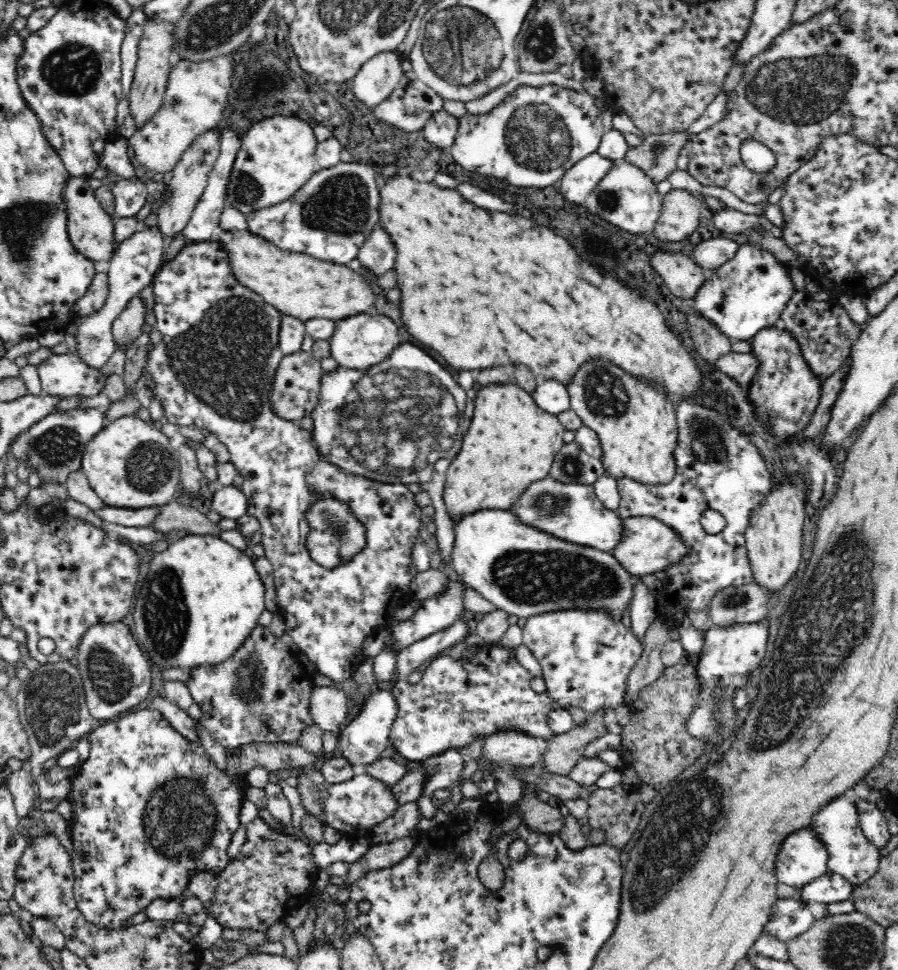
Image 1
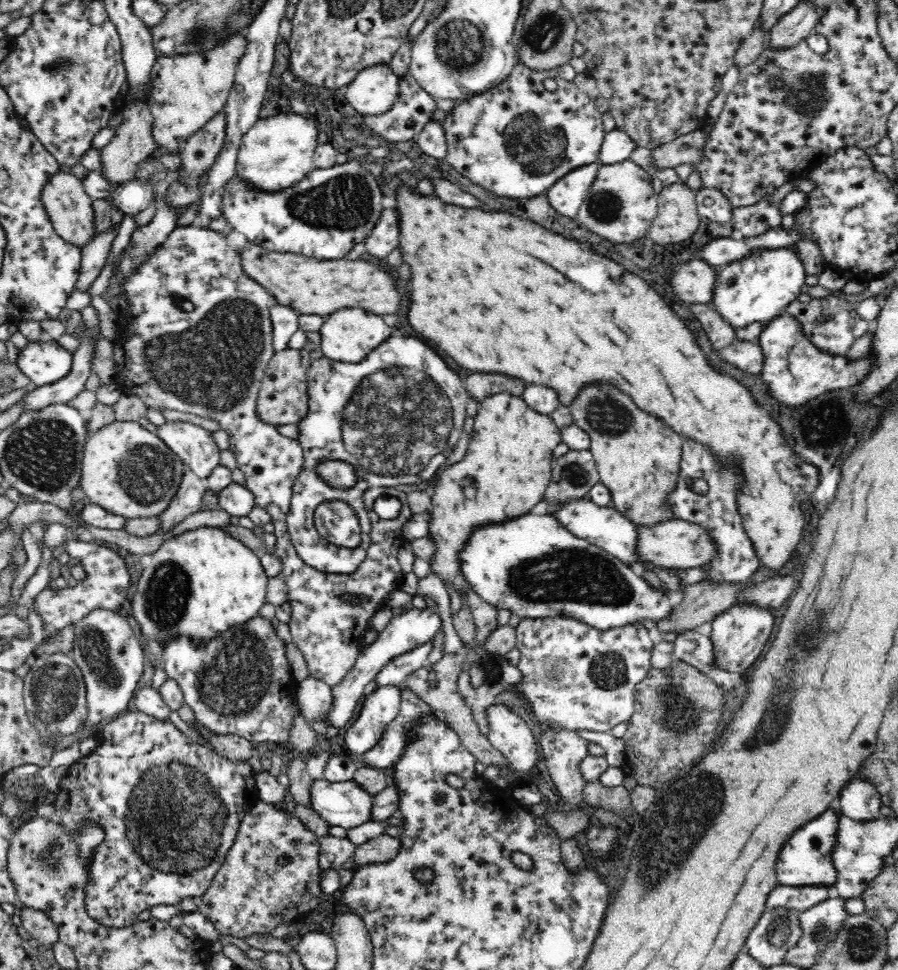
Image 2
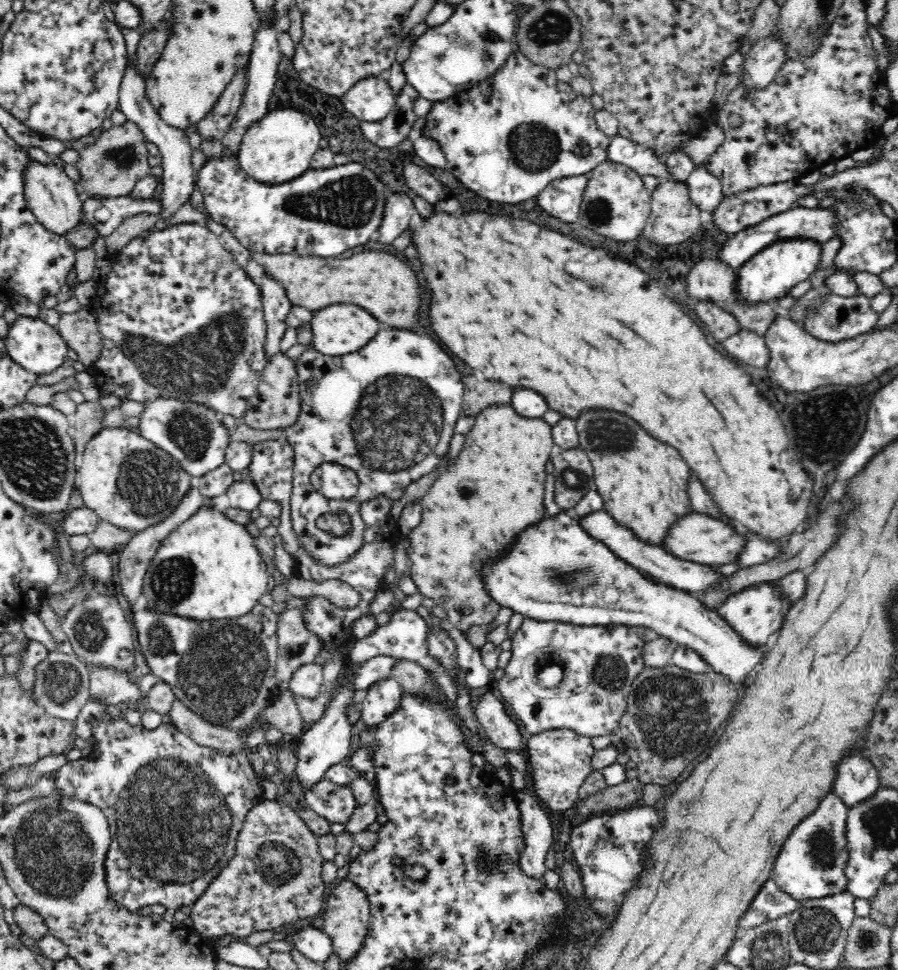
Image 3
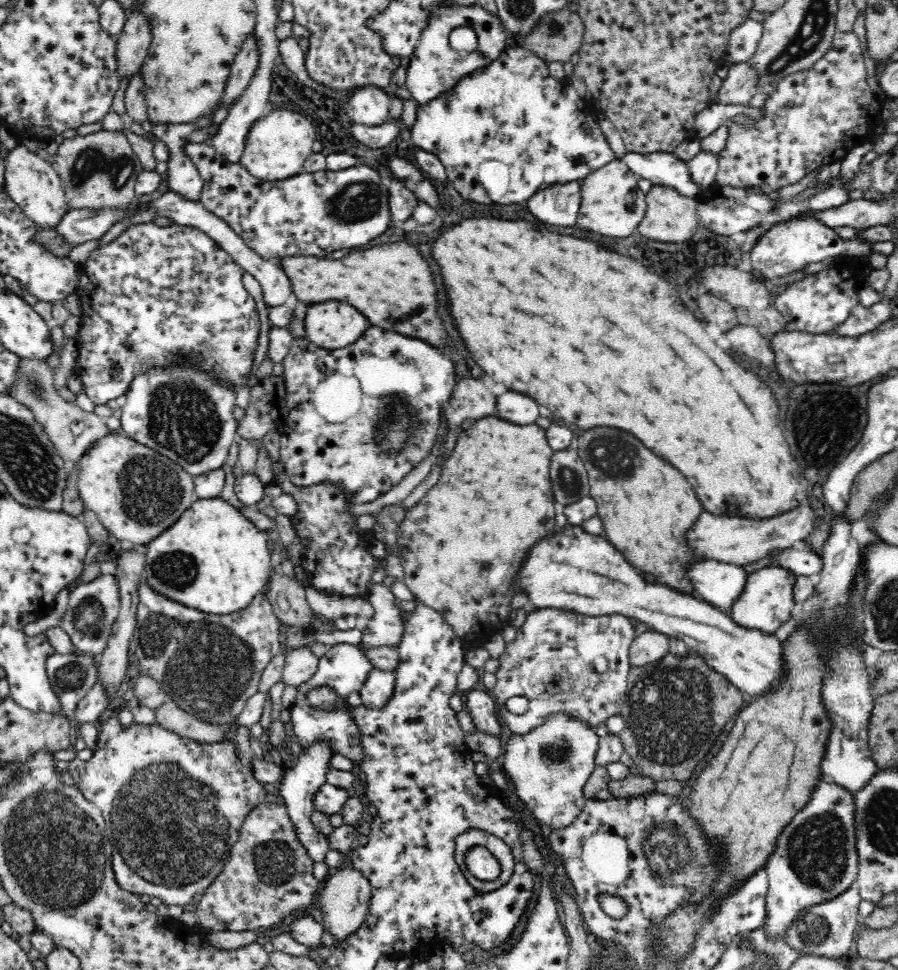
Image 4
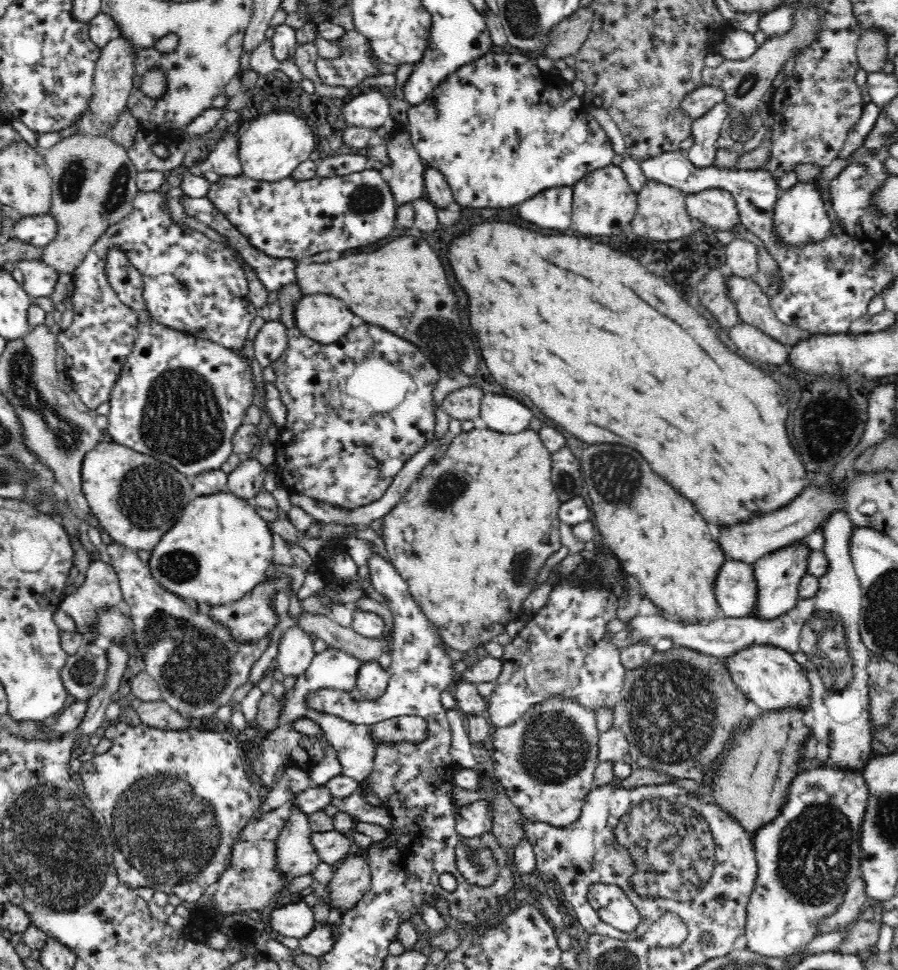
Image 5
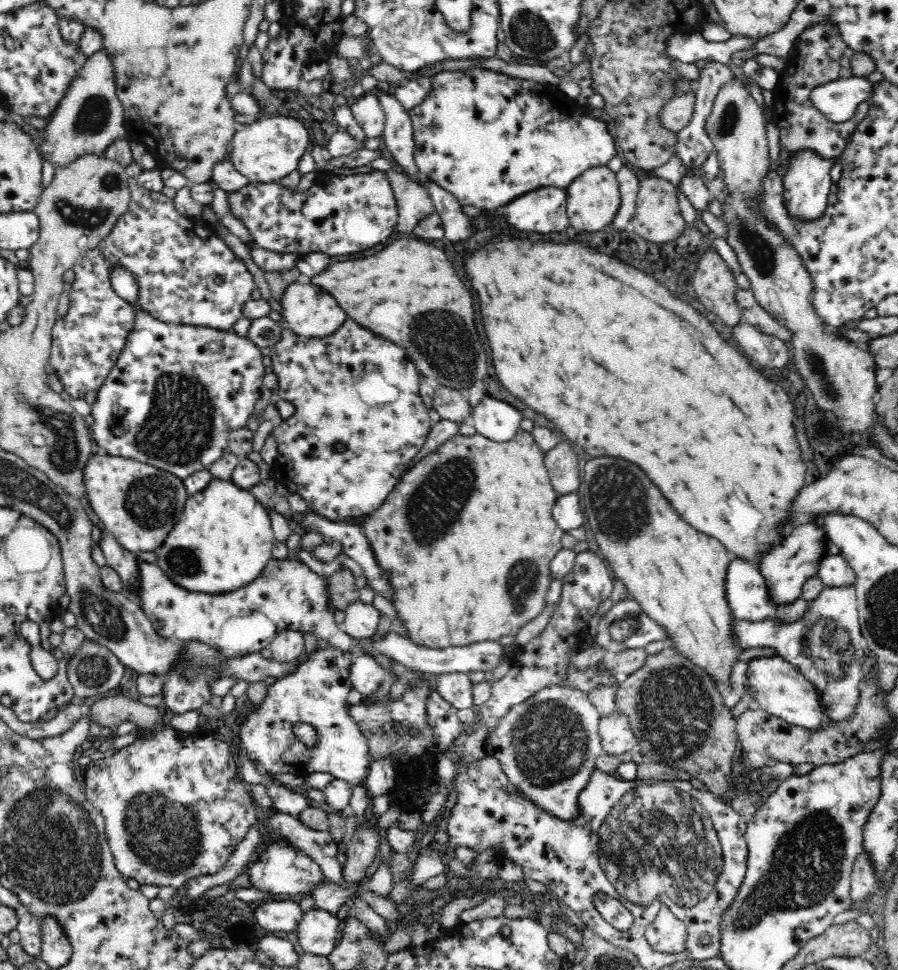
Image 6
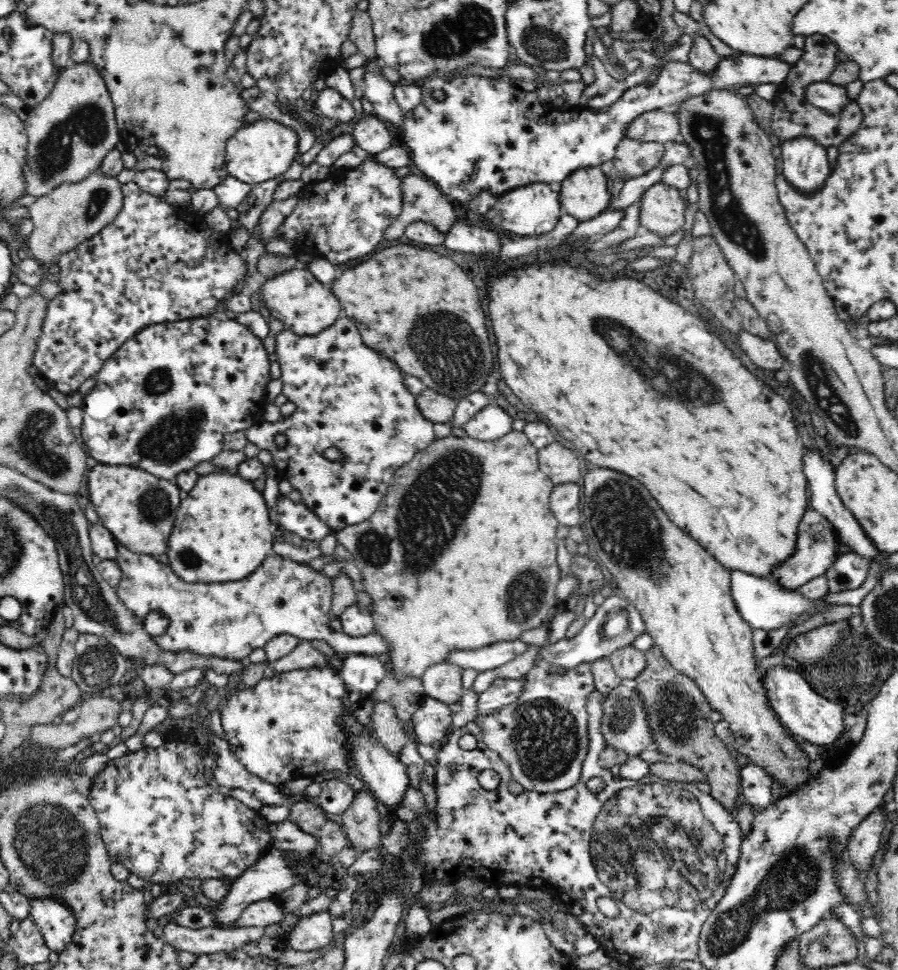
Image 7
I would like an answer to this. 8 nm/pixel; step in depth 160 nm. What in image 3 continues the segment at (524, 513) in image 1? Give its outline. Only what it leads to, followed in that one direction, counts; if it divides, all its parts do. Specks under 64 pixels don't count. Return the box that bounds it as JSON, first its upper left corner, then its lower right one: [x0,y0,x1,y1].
[579,509,727,595]

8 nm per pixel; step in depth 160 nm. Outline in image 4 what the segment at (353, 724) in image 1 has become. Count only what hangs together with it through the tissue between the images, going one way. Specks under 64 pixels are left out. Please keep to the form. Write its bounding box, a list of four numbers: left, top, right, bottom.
[359,667,394,709]

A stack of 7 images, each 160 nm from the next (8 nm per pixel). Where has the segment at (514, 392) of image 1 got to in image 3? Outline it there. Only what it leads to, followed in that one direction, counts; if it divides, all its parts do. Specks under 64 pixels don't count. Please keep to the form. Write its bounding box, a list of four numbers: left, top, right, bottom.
[404,404,554,633]

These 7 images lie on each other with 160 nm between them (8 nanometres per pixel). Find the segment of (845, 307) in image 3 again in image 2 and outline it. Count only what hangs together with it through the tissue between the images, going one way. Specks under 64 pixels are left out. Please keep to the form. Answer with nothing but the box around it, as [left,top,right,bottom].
[786,295,868,355]

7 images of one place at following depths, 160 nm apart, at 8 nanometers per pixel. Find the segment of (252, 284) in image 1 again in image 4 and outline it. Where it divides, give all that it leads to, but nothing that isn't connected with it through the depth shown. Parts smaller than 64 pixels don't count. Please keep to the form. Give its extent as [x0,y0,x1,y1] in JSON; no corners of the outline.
[279,240,452,348]

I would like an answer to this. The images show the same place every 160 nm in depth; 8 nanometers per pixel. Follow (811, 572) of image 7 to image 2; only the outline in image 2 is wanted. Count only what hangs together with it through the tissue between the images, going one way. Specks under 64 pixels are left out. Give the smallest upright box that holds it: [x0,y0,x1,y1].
[711,602,774,676]

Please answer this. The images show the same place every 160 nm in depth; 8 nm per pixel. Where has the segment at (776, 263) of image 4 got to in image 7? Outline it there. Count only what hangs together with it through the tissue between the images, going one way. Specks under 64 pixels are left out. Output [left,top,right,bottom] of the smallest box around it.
[776,136,831,192]

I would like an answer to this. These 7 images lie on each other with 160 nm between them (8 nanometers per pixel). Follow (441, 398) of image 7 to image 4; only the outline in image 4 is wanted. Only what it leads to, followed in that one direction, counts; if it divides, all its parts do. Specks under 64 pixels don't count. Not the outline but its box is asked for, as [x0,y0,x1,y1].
[443,379,496,429]

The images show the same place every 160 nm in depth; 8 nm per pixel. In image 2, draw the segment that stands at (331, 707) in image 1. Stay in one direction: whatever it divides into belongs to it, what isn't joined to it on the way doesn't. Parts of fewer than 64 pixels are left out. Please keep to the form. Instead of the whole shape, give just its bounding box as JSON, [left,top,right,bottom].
[297,676,332,723]

